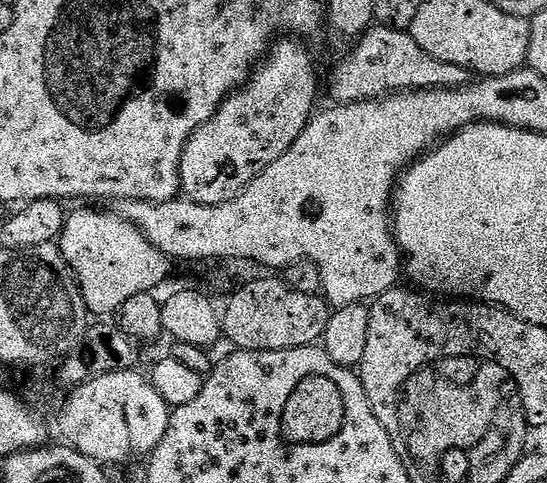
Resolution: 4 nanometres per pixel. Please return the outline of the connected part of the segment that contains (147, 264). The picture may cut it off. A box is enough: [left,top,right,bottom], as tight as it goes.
[58,210,173,316]

